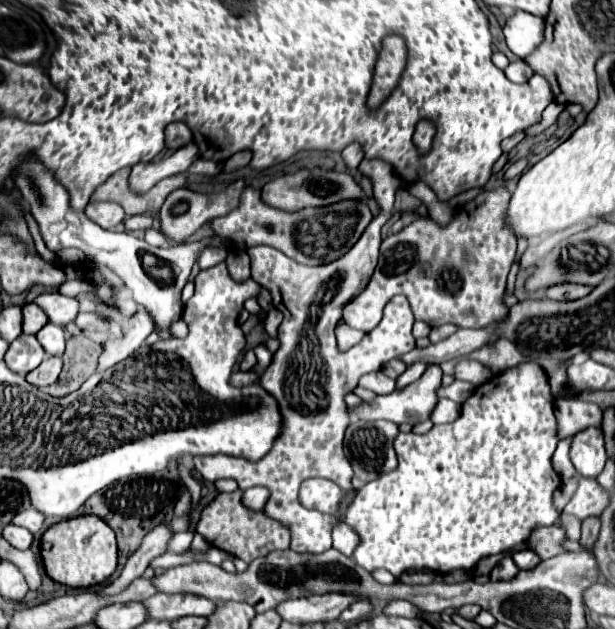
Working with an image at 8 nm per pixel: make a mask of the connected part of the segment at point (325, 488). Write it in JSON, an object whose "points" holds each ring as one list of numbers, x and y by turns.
{"points":[[310,478,310,480,304,480,300,486,302,506,314,508,332,516,340,516,342,502,346,496,348,494,342,488,338,488,334,482,324,478]]}

